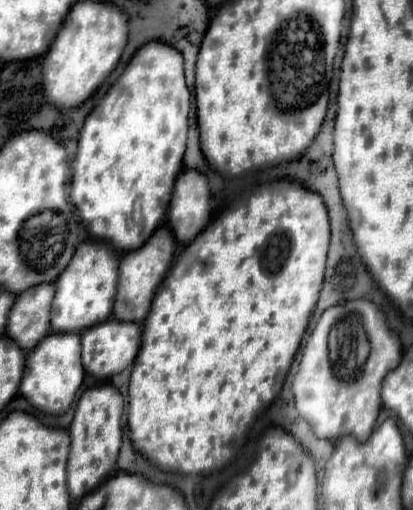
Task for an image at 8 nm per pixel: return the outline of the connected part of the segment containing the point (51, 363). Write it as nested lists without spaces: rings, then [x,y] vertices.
[[[51,332],[27,354],[27,366],[21,380],[21,396],[39,408],[45,414],[63,414],[75,400],[77,390],[81,388],[85,378],[85,370],[81,366],[81,334],[65,332],[65,336],[57,336]]]

